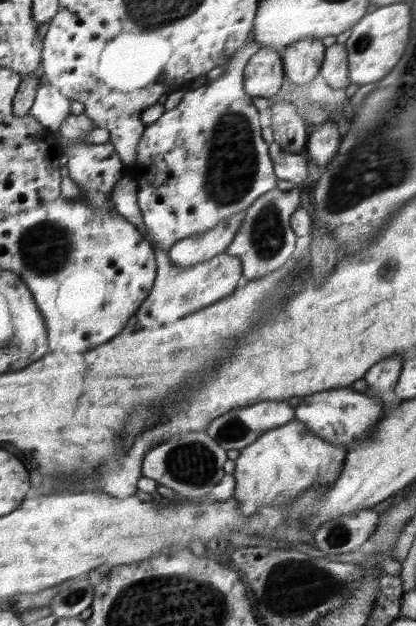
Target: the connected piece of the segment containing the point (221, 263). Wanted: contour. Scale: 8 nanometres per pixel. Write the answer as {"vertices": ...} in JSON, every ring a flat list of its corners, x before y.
{"vertices":[[157,251,159,272,156,274,155,286,143,305,136,311,136,319,143,329,157,329,163,324,195,314,220,299,235,293,237,283,242,283,241,258,221,252,205,262,195,265,174,265,169,259,168,252]]}

